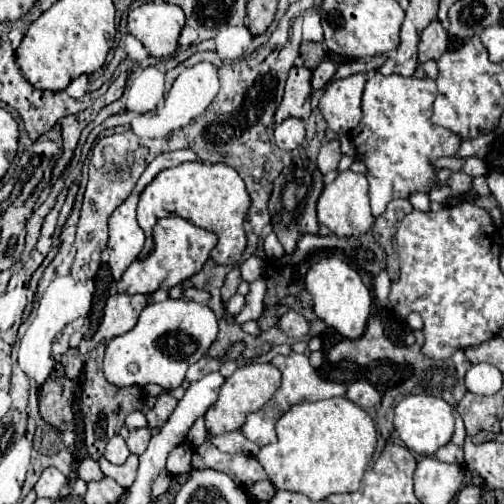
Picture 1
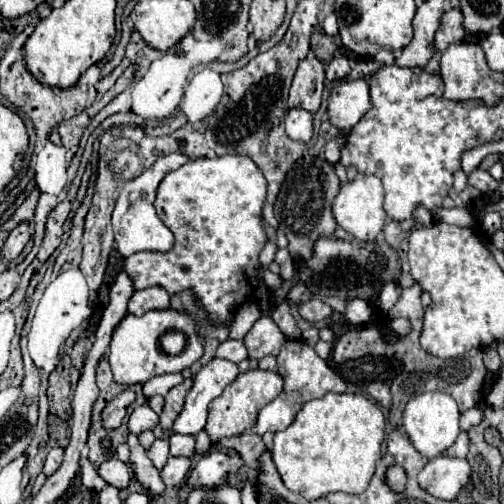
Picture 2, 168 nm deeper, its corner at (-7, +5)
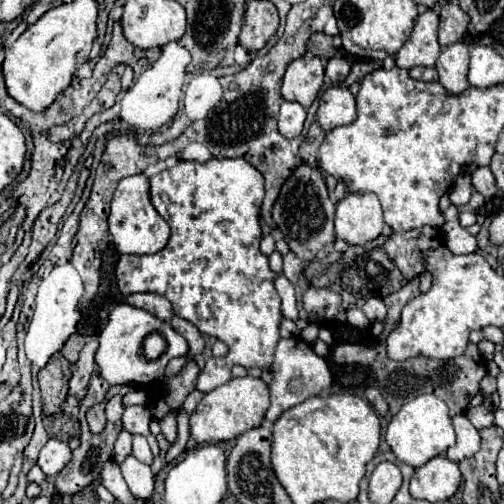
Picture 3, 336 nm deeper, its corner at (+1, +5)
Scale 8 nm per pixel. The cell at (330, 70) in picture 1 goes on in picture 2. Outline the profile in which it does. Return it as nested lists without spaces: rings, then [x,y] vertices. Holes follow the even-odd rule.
[[[334,56],[328,64],[326,64],[326,78],[330,80],[330,82],[334,82],[334,80],[342,80],[342,78],[346,78],[350,74],[350,62],[348,62],[348,58],[346,56]]]

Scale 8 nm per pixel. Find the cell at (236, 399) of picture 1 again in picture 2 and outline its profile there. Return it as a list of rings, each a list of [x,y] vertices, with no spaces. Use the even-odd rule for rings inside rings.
[[[250,368],[248,372],[238,374],[238,378],[228,384],[216,400],[212,400],[208,408],[208,422],[206,422],[206,434],[210,436],[212,442],[224,438],[224,436],[238,436],[256,424],[258,410],[264,408],[268,402],[272,402],[280,392],[282,392],[282,376],[278,372],[270,370],[260,370],[260,368]]]

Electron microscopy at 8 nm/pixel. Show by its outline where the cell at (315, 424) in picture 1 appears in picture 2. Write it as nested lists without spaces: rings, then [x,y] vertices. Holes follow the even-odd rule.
[[[326,394],[318,400],[310,400],[296,414],[294,422],[284,430],[274,434],[274,444],[270,448],[272,462],[276,464],[282,482],[288,490],[302,494],[306,500],[324,498],[332,492],[360,494],[372,480],[372,472],[376,470],[376,462],[380,460],[382,440],[386,430],[386,418],[380,412],[378,404],[368,400],[362,394]]]

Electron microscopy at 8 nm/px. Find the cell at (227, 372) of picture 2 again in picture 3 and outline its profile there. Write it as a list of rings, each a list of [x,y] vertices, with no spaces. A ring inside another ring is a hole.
[[[212,158],[204,164],[200,162],[178,162],[174,168],[170,170],[164,170],[160,172],[158,176],[150,178],[150,200],[152,200],[152,206],[160,212],[160,216],[170,224],[172,228],[172,236],[168,240],[168,244],[152,254],[152,256],[120,256],[118,260],[118,266],[116,266],[116,280],[118,280],[118,288],[124,296],[130,296],[130,294],[136,294],[136,292],[156,292],[156,294],[162,294],[170,300],[170,304],[174,306],[174,314],[192,322],[194,326],[198,326],[198,330],[206,336],[216,336],[218,340],[226,342],[228,346],[228,354],[224,357],[212,356],[206,362],[206,366],[202,368],[200,376],[198,376],[198,390],[202,392],[210,392],[214,390],[216,386],[220,384],[226,384],[231,379],[232,366],[240,364],[244,368],[266,368],[272,364],[274,360],[274,350],[276,350],[276,344],[280,342],[280,320],[282,320],[282,312],[280,312],[280,296],[274,288],[274,280],[280,276],[278,272],[272,272],[270,266],[268,266],[268,256],[264,256],[260,252],[260,240],[262,240],[262,230],[260,230],[260,204],[262,204],[262,198],[264,198],[264,176],[252,166],[248,164],[246,160],[230,160],[230,158]]]

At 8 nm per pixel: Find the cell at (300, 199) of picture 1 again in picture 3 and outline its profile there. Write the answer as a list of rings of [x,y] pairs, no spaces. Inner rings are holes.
[[[302,164],[294,170],[294,174],[284,182],[282,192],[274,204],[272,218],[278,224],[278,228],[284,234],[286,244],[290,250],[302,258],[304,262],[310,262],[316,258],[316,254],[326,246],[336,240],[334,232],[334,204],[328,196],[324,178],[320,170],[310,168],[308,164]]]

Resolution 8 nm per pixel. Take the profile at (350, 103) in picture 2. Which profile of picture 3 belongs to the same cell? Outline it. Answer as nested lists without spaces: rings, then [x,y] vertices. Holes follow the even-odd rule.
[[[334,86],[320,96],[316,120],[324,132],[346,126],[356,120],[356,100],[348,88]]]

